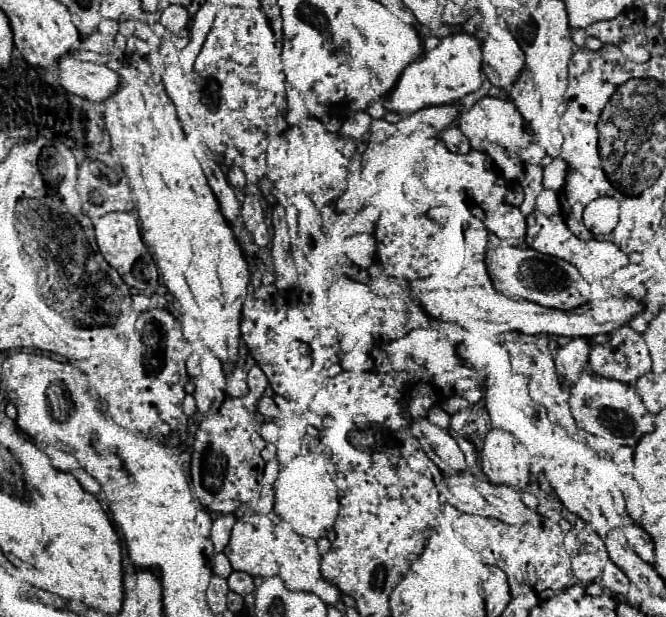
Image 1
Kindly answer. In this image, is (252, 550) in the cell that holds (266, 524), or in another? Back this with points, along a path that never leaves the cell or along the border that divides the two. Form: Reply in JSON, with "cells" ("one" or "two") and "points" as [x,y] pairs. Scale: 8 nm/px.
{"cells":"one","points":[[263,542]]}

